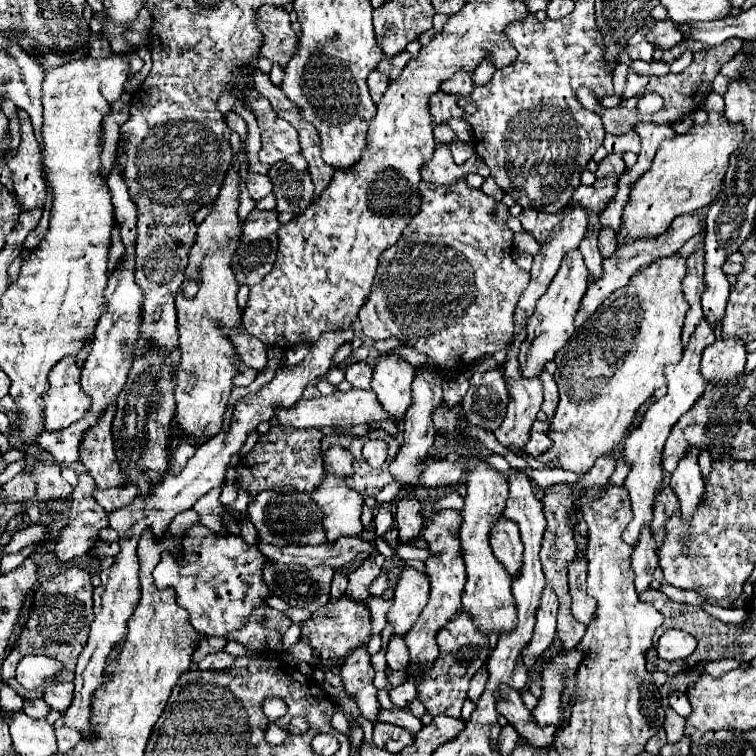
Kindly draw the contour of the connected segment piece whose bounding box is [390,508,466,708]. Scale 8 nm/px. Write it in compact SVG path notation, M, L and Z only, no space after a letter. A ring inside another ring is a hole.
M450 508L440 510L424 520L422 538L428 542L428 550L432 552L432 556L428 560L424 560L426 574L430 578L430 600L428 600L426 608L420 612L420 618L416 620L412 630L406 634L406 646L410 648L412 664L406 670L408 680L402 686L390 690L390 700L392 700L394 708L404 708L410 700L416 698L416 688L414 688L416 678L420 678L422 672L428 670L432 666L432 662L438 658L438 644L436 644L438 628L442 628L462 608L460 598L462 598L462 590L466 584L466 572L464 572L464 560L460 556L462 554L460 540L458 540L460 526L462 526L460 510L450 510ZM418 660L420 660L420 664L418 664Z

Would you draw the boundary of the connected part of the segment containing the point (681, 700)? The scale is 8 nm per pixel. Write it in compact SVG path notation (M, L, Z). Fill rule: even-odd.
M680 692L670 694L670 706L672 706L680 716L684 716L684 718L692 712L690 702L688 702L688 696L686 696L686 694L680 694Z

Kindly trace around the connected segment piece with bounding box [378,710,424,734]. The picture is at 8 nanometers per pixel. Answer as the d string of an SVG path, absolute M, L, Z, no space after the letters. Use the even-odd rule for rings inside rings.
M380 710L378 718L384 720L384 722L392 722L396 726L404 726L404 728L408 728L414 734L424 726L416 716L412 716L410 710L408 712L406 710Z

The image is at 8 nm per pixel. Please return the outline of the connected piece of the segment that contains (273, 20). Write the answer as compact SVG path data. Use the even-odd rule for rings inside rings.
M262 8L258 14L258 28L264 36L260 54L284 70L298 48L298 36L290 26L288 12L284 8Z

